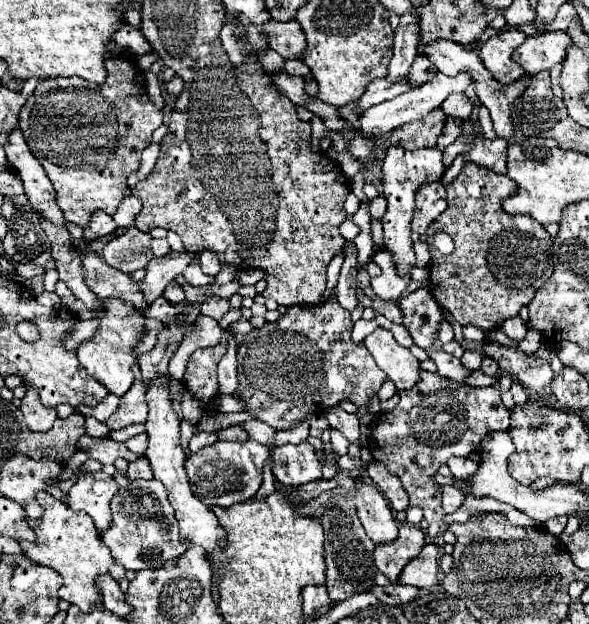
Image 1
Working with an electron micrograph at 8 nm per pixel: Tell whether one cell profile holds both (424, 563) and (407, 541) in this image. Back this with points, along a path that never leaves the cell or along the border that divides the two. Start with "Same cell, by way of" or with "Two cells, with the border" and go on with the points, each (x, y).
Two cells, with the border (399, 582), (404, 567), (420, 554), (420, 551), (427, 545), (428, 541)

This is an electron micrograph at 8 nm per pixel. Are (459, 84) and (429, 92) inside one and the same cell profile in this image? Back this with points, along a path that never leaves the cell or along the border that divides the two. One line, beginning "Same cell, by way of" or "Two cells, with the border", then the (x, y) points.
Same cell, by way of (444, 86)

